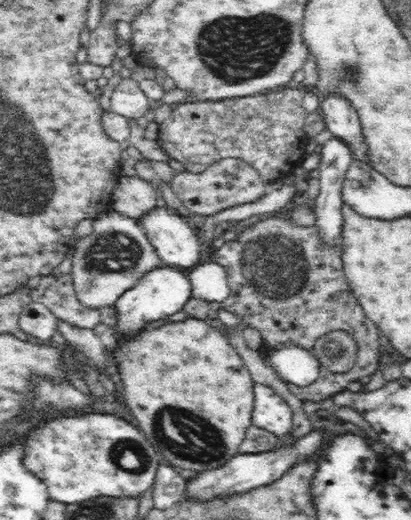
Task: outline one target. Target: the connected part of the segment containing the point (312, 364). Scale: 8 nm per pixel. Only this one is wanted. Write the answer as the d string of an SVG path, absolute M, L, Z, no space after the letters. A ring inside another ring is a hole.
M280 344L278 349L272 349L270 363L280 373L282 379L294 385L311 385L322 375L322 365L310 349L298 344Z

